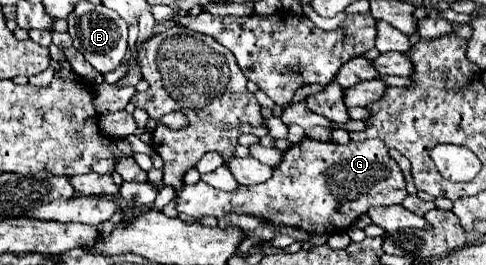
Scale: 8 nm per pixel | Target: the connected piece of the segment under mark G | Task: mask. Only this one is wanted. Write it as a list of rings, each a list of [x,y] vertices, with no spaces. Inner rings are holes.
[[[302,138],[298,144],[292,144],[284,154],[280,164],[272,168],[272,178],[268,182],[256,184],[256,186],[244,186],[240,184],[234,192],[224,192],[218,188],[212,188],[206,182],[196,184],[184,184],[184,188],[178,194],[176,210],[180,214],[192,216],[192,218],[224,218],[230,212],[236,214],[248,214],[254,218],[260,218],[262,222],[268,222],[270,226],[292,226],[300,228],[308,234],[338,234],[342,230],[352,228],[352,224],[368,212],[370,206],[376,206],[376,194],[374,192],[394,192],[394,204],[400,204],[406,198],[406,182],[400,172],[400,166],[388,156],[388,146],[380,138],[370,138],[364,142],[348,142],[348,144],[336,144],[336,142],[320,142],[312,138]]]

